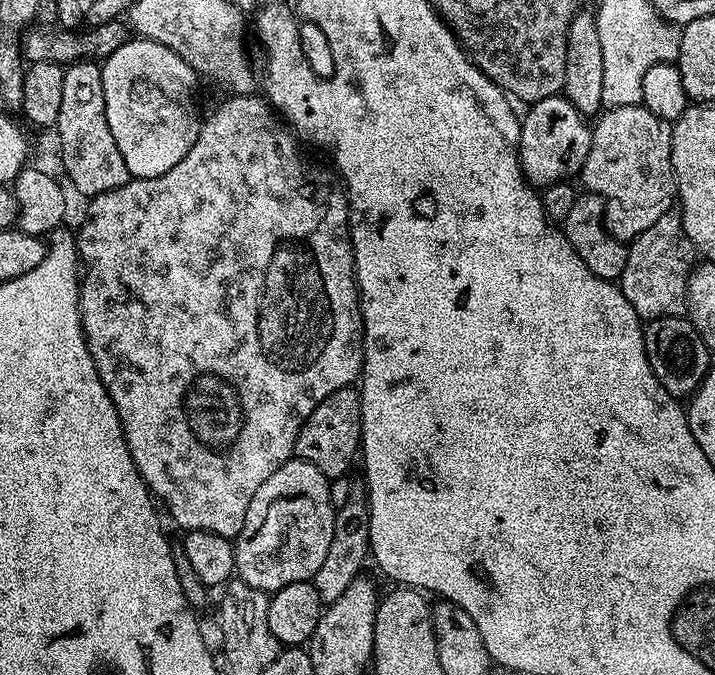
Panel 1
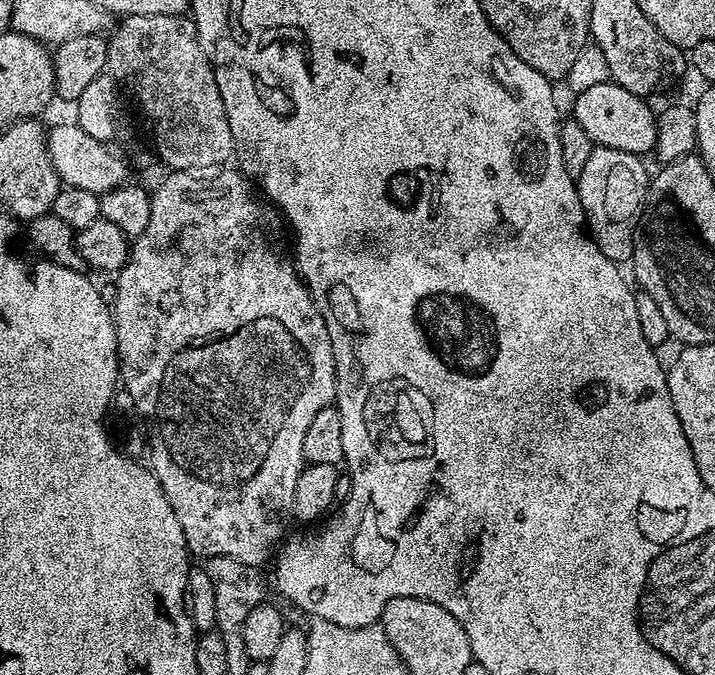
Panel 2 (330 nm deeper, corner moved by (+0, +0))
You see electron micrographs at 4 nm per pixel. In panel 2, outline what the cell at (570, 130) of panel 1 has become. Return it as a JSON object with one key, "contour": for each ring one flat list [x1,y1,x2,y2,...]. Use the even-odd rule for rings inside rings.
{"contour":[[609,82,575,93,574,99,576,105,573,106,571,115,578,122,578,126,582,126,593,145,626,150,638,157,655,149,657,113,652,112,645,97,630,94,630,90]]}

